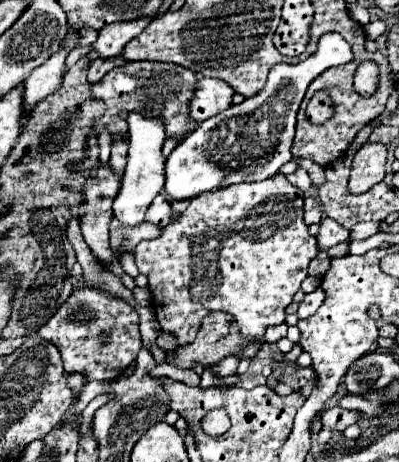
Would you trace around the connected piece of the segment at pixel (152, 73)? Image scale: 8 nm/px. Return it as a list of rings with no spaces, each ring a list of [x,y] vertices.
[[[132,61],[132,63],[126,63],[124,67],[116,67],[110,73],[106,73],[98,83],[92,85],[92,95],[106,103],[106,115],[98,119],[96,131],[102,133],[104,129],[108,129],[112,137],[126,137],[128,127],[126,127],[126,121],[120,117],[120,111],[126,109],[126,111],[140,111],[142,115],[154,115],[164,119],[166,135],[184,139],[184,135],[188,135],[198,125],[190,121],[190,115],[188,115],[194,87],[196,87],[196,75],[178,65]]]

